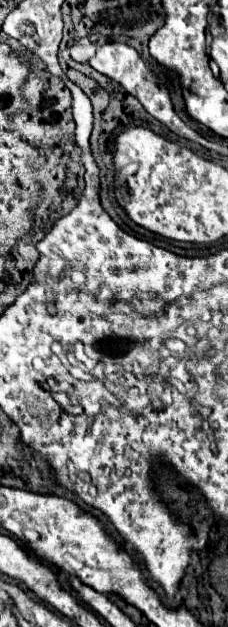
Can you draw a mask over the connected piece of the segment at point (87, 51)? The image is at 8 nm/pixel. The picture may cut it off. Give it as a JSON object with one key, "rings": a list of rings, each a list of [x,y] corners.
{"rings":[[[76,43],[76,45],[70,49],[70,57],[72,57],[74,61],[78,61],[78,63],[86,63],[94,53],[96,53],[96,45],[92,45],[92,43],[88,43],[88,45]]]}

